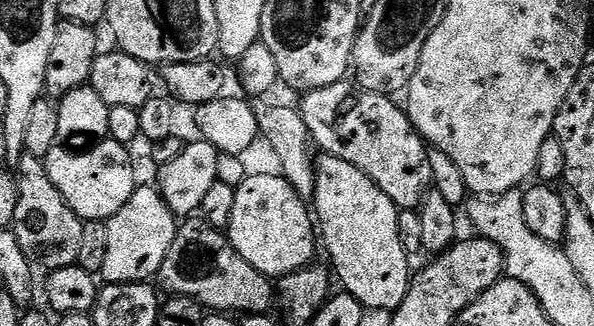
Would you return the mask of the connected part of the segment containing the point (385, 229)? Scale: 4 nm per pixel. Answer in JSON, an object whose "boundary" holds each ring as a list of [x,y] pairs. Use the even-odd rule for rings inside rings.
{"boundary":[[[321,153],[315,166],[311,209],[319,226],[323,249],[333,260],[332,272],[336,280],[337,277],[341,280],[340,288],[350,293],[366,310],[398,309],[409,290],[411,257],[400,243],[396,203],[387,199],[377,184],[359,171],[359,167],[351,167],[347,159]]]}

